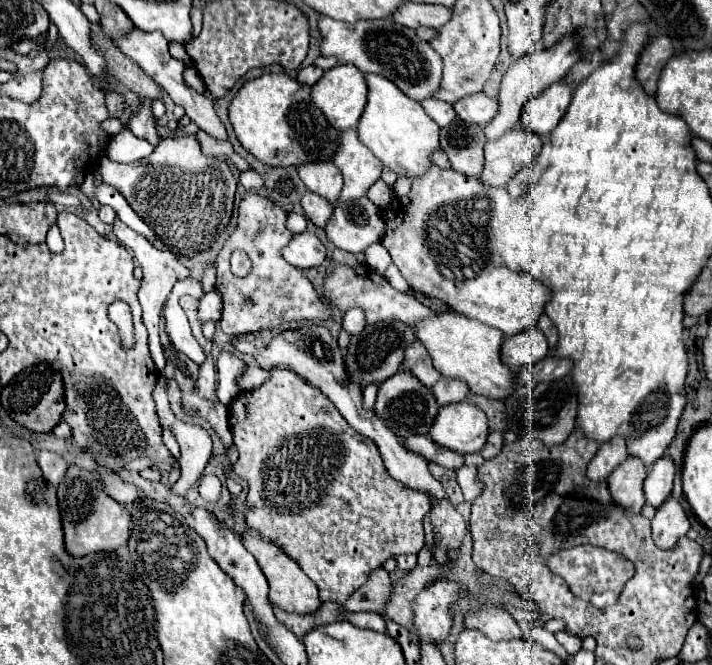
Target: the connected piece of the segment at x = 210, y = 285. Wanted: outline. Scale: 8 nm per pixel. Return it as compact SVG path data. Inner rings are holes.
M209 264L202 278L202 287L204 294L215 289L216 283L216 267L215 264Z

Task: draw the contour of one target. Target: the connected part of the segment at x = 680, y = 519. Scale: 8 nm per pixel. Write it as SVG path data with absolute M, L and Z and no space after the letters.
M668 499L658 507L656 517L652 519L652 539L656 547L672 549L686 533L690 531L690 521L678 501Z

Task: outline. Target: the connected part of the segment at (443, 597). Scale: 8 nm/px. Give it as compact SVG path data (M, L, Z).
M438 581L428 585L414 603L414 625L418 629L420 641L426 643L436 643L444 641L450 625L452 625L452 615L450 615L450 605L456 601L460 585L456 583L446 583Z

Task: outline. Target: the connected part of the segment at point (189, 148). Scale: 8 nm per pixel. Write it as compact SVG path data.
M194 135L162 139L148 159L134 165L100 159L96 173L102 177L102 183L112 185L128 201L174 255L194 257L206 251L214 241L212 235L220 237L230 223L236 179L226 161L202 155Z

